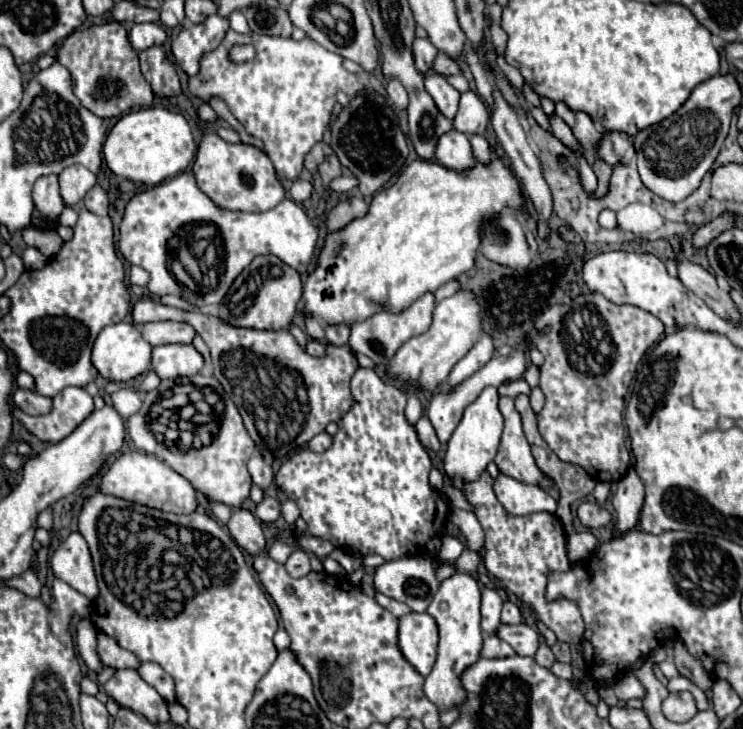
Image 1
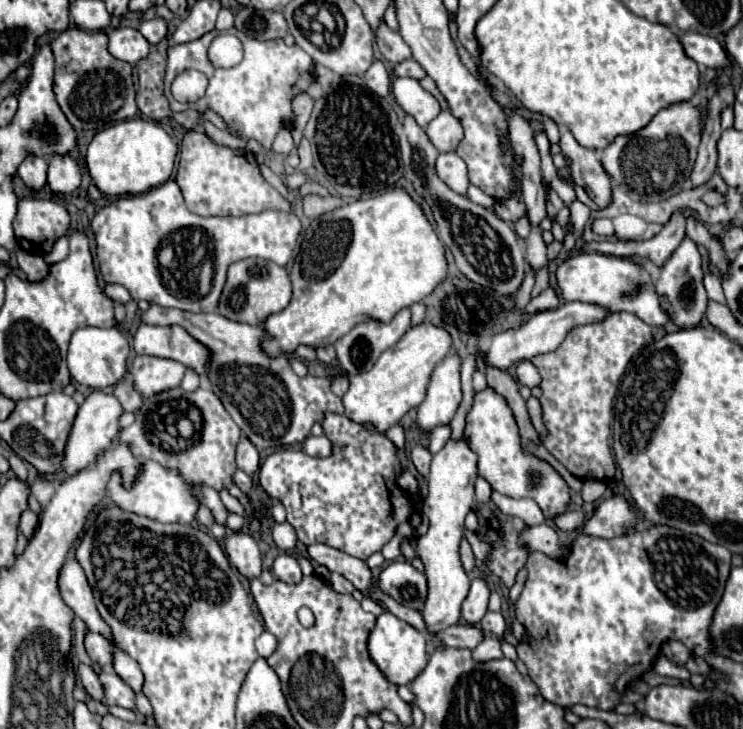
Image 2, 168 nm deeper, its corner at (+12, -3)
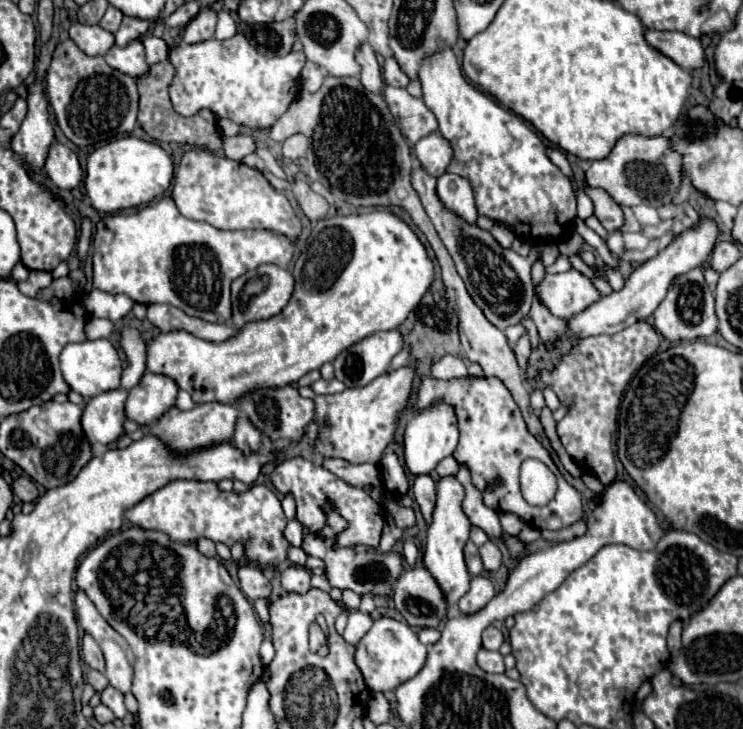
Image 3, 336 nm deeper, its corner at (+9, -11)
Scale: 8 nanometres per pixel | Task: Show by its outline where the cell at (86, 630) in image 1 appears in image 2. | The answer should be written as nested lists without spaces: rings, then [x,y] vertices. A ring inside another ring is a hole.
[[[80,664],[80,666],[76,668],[76,674],[78,674],[78,678],[82,680],[86,692],[88,692],[92,698],[96,698],[96,700],[102,700],[102,698],[104,698],[102,684],[100,684],[100,680],[98,680],[98,674],[92,670],[92,666]]]

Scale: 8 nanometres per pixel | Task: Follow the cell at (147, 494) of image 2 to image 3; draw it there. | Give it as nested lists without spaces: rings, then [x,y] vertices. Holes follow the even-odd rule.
[[[173,480],[129,508],[125,518],[143,530],[163,532],[175,542],[189,544],[197,542],[199,538],[209,538],[215,544],[221,542],[229,548],[235,542],[243,542],[247,562],[261,568],[279,566],[287,560],[289,542],[283,536],[287,518],[275,490],[265,484],[253,484],[249,490],[235,494],[219,490],[215,482],[199,484],[195,480]]]

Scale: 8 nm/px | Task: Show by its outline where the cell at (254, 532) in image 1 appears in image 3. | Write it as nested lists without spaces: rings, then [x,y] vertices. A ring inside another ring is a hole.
[[[253,564],[239,566],[239,582],[241,582],[241,590],[245,592],[245,596],[249,600],[257,600],[257,598],[267,600],[271,596],[269,580],[263,576],[261,568],[257,568]]]

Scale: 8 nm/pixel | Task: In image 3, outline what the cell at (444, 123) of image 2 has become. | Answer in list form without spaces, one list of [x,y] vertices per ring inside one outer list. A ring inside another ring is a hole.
[[[437,132],[419,140],[413,148],[413,154],[425,174],[435,178],[445,174],[445,168],[451,160],[451,148],[447,148],[447,140],[443,140]]]

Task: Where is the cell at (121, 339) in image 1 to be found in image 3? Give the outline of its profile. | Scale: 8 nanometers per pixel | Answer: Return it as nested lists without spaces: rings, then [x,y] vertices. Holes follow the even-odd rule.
[[[105,338],[87,340],[87,342],[79,342],[79,344],[67,344],[67,348],[63,348],[63,352],[59,356],[59,364],[61,364],[61,374],[63,374],[65,382],[69,384],[69,388],[75,390],[77,394],[81,394],[83,398],[93,398],[101,392],[119,388],[119,378],[123,372],[121,360],[117,356],[117,348]]]

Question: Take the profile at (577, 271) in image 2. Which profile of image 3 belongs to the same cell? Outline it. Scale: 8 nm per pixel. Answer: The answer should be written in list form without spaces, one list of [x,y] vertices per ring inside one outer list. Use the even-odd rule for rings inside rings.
[[[571,268],[561,274],[545,274],[545,278],[535,286],[535,298],[553,316],[571,318],[597,302],[599,292],[591,278]]]

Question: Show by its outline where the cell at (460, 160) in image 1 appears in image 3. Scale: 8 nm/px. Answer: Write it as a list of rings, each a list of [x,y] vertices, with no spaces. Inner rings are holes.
[[[443,174],[437,178],[435,192],[437,192],[437,198],[441,200],[441,204],[445,206],[445,210],[453,212],[467,224],[475,224],[477,208],[473,202],[471,184],[467,184],[467,180],[463,180],[461,176]]]

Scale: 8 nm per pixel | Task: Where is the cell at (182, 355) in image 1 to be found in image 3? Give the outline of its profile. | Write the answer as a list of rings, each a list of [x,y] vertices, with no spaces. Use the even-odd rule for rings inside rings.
[[[145,372],[143,380],[129,390],[125,418],[137,422],[139,426],[151,426],[175,404],[177,390],[175,382],[167,380],[167,376]]]

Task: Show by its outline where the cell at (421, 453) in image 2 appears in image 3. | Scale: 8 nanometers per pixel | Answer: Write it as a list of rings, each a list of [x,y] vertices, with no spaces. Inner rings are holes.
[[[417,476],[415,484],[413,484],[413,496],[421,508],[425,524],[429,526],[431,518],[433,518],[433,510],[435,510],[435,500],[437,500],[433,478],[431,476]]]

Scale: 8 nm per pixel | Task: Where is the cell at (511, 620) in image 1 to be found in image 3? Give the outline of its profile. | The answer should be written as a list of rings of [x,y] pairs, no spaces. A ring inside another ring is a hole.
[[[489,626],[483,632],[483,648],[485,650],[499,650],[499,646],[503,644],[503,634],[501,630],[497,630],[495,626]]]

